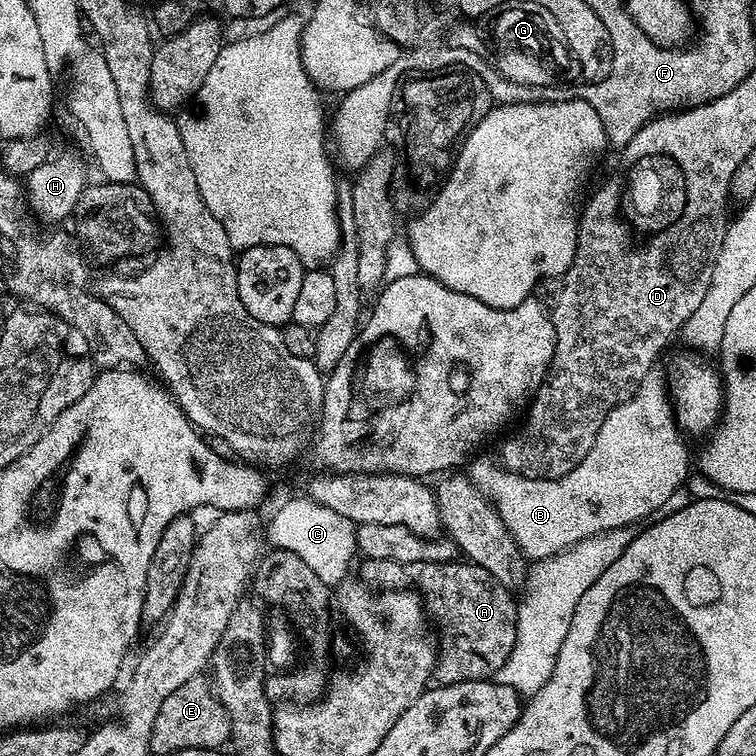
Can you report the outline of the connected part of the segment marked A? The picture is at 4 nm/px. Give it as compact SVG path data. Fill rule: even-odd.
M365 559L363 561L364 565L360 568L360 573L358 573L359 579L363 583L371 586L373 589L380 590L382 586L388 586L390 590L396 590L392 588L408 588L413 584L418 591L424 595L424 604L426 607L432 611L432 616L436 619L436 624L440 627L440 640L438 636L438 655L436 658L436 668L432 671L432 680L435 681L437 685L441 684L457 684L458 682L474 682L475 680L486 680L495 677L496 672L500 667L510 658L511 650L514 648L515 644L515 630L516 630L516 612L517 612L517 601L512 596L513 593L506 586L502 586L502 582L498 582L494 578L494 574L490 574L490 570L482 570L482 566L473 564L471 562L449 562L447 564L435 564L434 562L410 562L409 564L399 564L398 562L388 562L383 564L381 560L370 560Z

